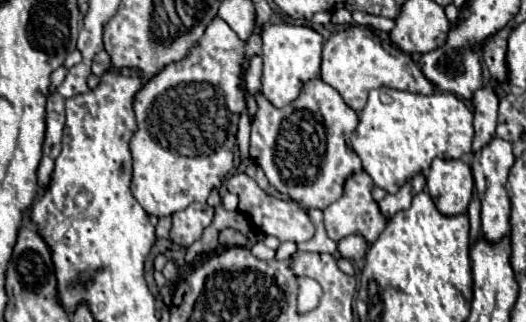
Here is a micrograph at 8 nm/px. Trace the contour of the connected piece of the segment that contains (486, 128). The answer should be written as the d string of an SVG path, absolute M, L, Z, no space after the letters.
M484 87L482 91L474 93L474 143L472 143L472 155L486 147L494 139L496 131L496 115L498 115L498 97L490 87Z

